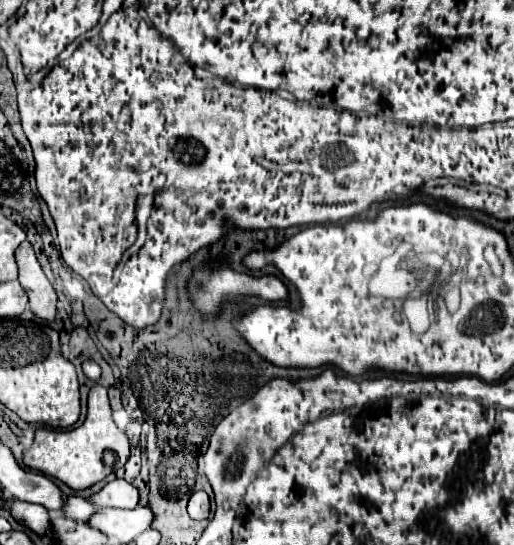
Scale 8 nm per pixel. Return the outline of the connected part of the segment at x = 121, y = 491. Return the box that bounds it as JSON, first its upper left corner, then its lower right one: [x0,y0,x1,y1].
[89,479,139,509]

